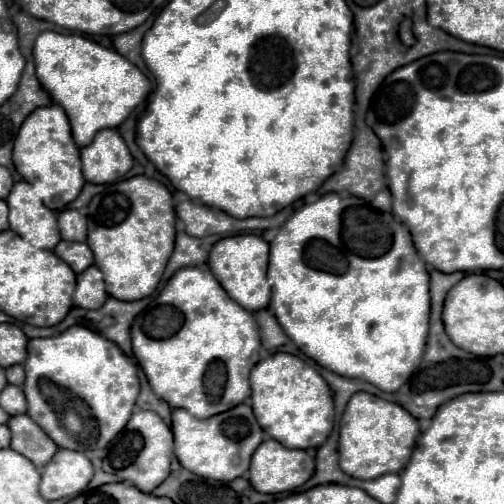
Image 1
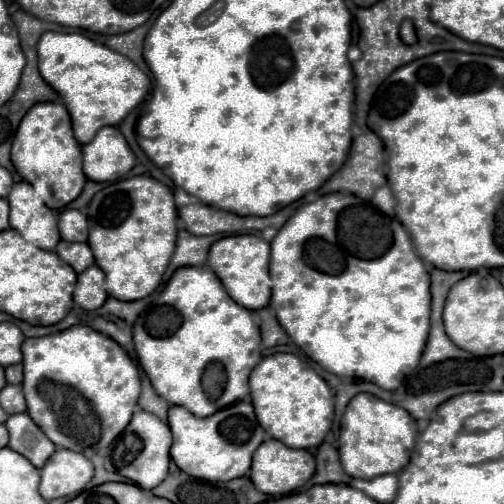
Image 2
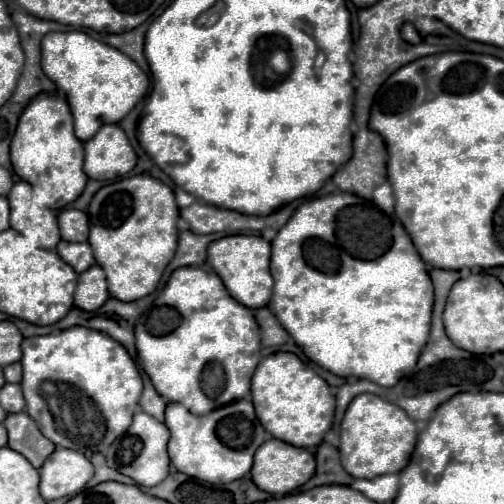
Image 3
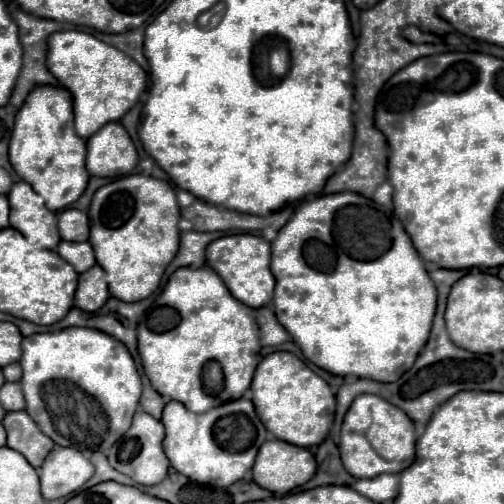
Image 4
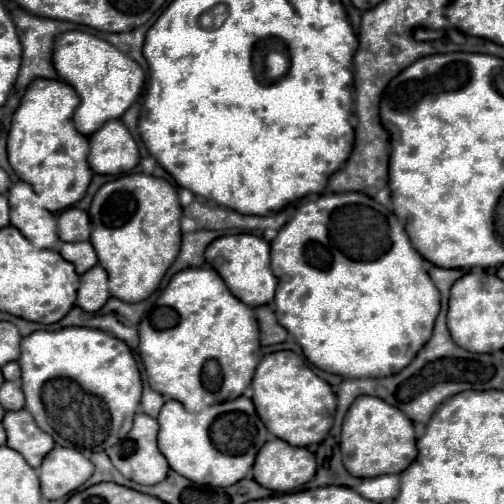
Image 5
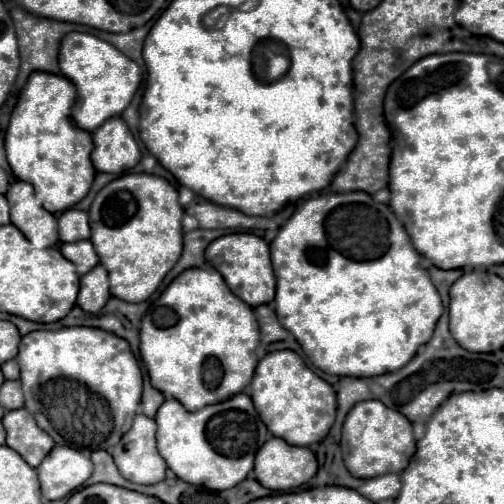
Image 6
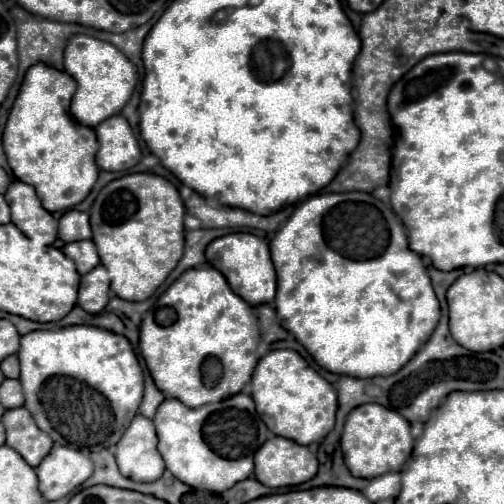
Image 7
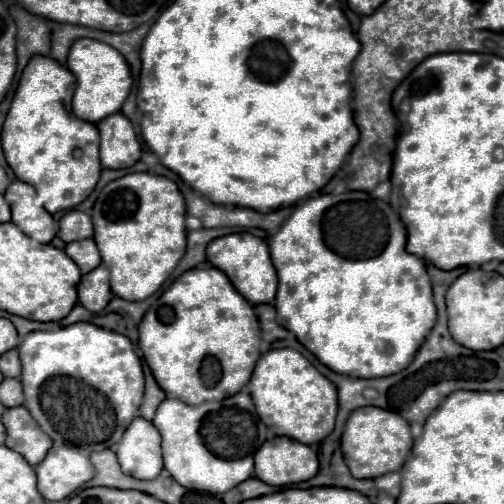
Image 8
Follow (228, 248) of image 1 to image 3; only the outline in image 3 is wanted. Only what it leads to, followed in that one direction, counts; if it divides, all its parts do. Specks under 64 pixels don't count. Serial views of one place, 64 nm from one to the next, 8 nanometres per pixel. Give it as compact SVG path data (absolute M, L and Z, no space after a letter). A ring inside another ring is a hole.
M226 236L208 246L208 264L224 280L228 294L244 304L246 308L262 308L272 296L272 276L270 276L270 242L260 236Z

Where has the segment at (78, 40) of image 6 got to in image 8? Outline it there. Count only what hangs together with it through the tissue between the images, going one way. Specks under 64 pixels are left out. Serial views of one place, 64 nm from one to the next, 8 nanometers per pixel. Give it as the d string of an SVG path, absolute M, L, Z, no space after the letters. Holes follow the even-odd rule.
M78 38L70 46L66 68L76 76L78 84L72 100L72 112L76 118L86 120L90 124L98 124L106 116L120 112L132 88L132 74L126 58L116 48L92 38Z

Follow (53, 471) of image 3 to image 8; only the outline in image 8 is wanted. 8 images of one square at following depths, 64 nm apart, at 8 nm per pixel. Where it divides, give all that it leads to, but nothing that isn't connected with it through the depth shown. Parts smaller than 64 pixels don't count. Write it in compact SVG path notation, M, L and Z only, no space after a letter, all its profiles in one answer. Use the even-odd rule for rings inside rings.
M70 446L52 448L48 452L48 456L36 466L38 492L46 500L64 500L64 498L68 498L72 492L76 492L84 482L88 482L94 476L94 466L92 466L92 461L90 460L92 453L88 452L88 450L70 448Z

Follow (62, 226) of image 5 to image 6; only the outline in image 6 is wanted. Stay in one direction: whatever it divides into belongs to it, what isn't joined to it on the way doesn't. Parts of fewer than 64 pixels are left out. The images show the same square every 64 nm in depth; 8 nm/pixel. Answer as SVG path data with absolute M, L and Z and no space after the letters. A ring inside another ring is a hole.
M70 208L58 218L58 234L62 242L78 242L90 238L88 214L76 208Z

